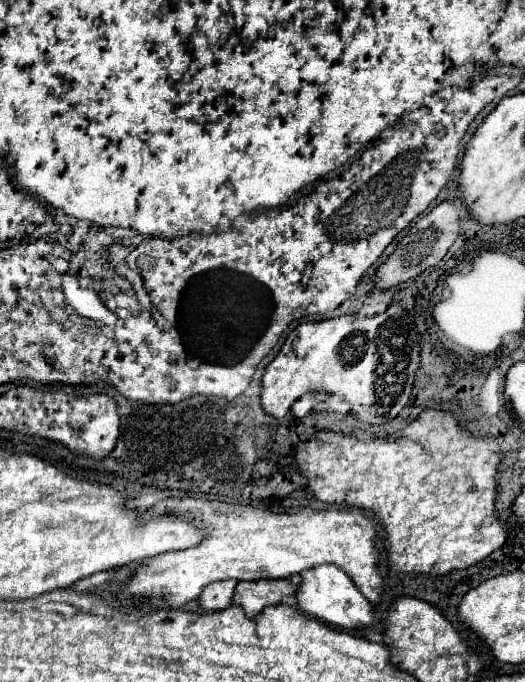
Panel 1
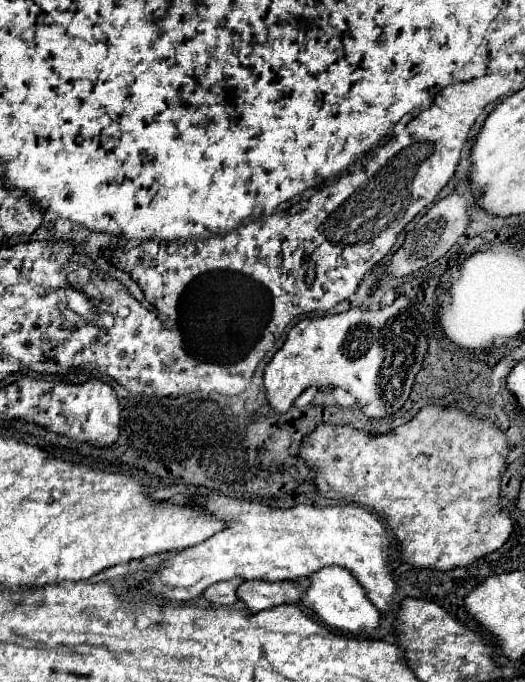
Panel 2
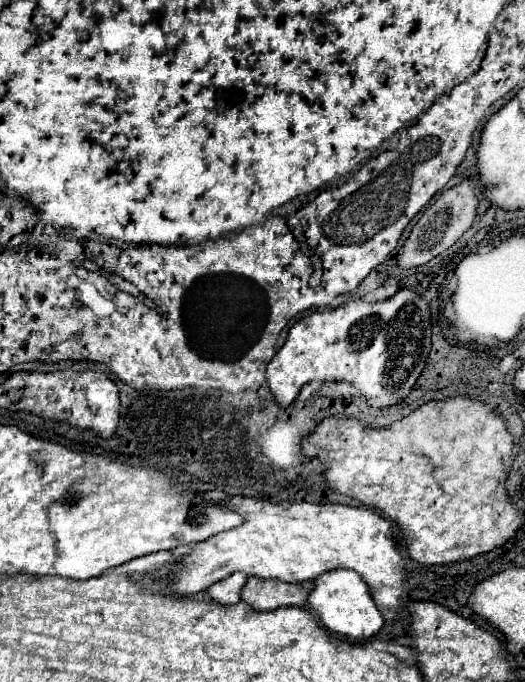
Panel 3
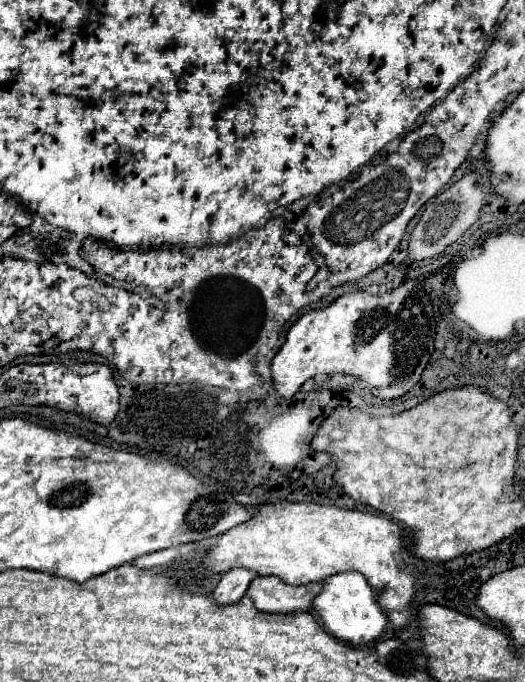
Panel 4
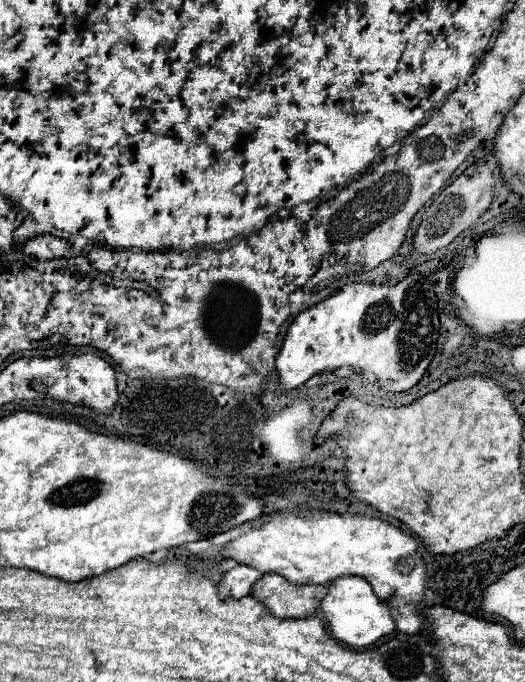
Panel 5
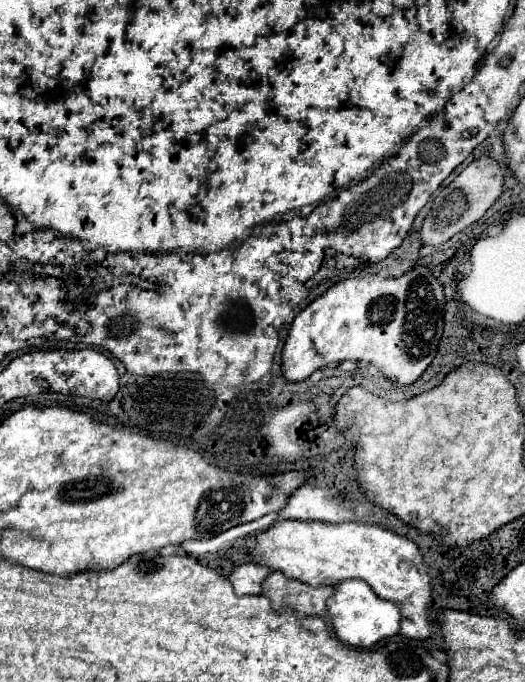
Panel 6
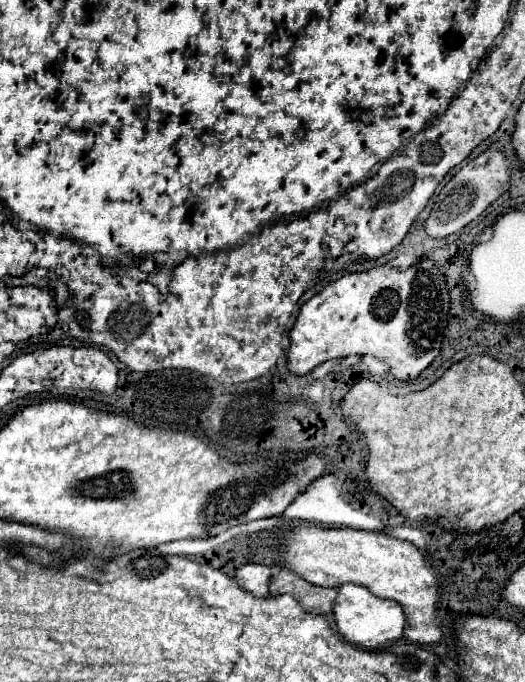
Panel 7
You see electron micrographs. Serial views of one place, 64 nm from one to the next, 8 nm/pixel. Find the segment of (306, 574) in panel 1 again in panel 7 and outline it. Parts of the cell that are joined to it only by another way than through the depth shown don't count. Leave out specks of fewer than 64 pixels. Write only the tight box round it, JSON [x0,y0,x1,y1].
[332,584,406,650]

